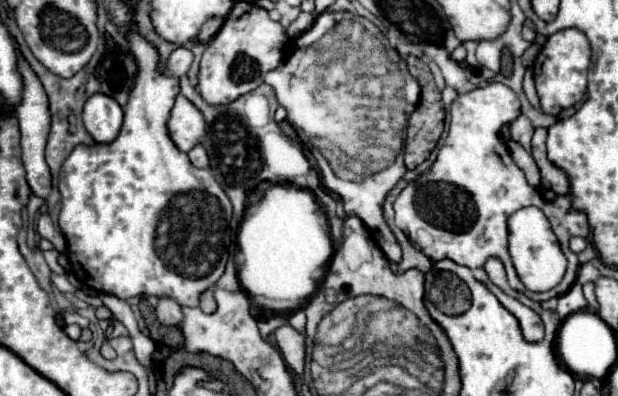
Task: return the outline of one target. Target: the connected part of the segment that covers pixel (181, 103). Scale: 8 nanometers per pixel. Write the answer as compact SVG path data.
M177 95L167 127L169 127L169 135L171 135L173 143L183 153L187 153L195 145L199 145L201 137L205 135L205 119L203 119L201 111L183 95Z

